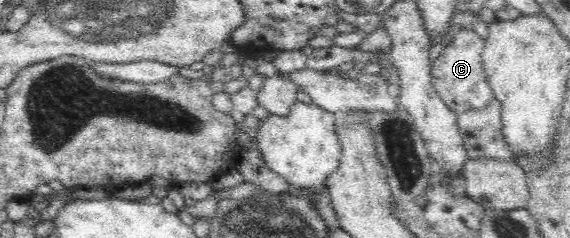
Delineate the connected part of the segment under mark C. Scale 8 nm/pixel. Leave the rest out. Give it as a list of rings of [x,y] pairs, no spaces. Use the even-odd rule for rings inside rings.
[[[462,29],[432,63],[432,85],[439,98],[457,116],[471,109],[485,109],[494,99],[482,62],[485,40],[475,31]]]

